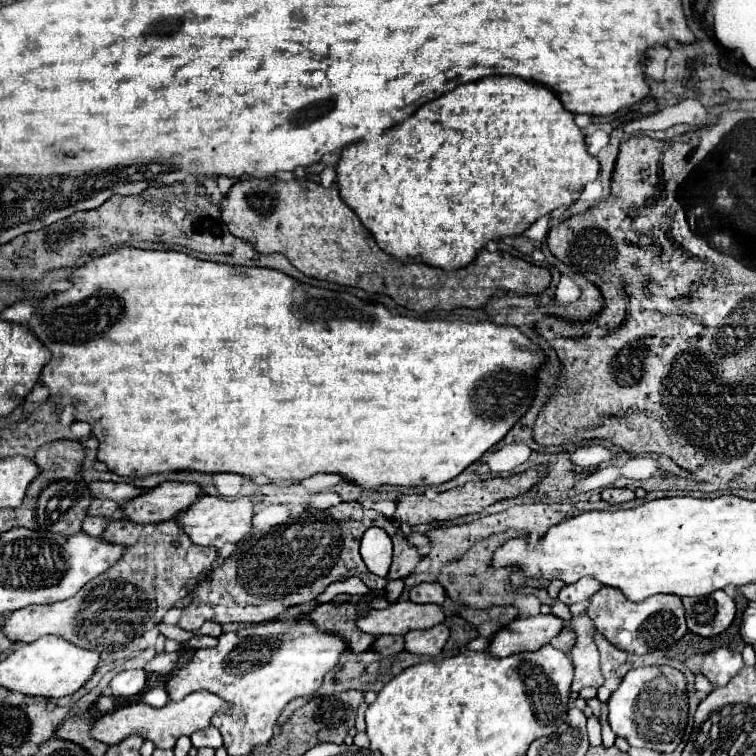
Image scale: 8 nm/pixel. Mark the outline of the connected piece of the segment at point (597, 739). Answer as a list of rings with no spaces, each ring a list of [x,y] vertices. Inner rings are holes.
[[[591,716],[587,720],[587,730],[589,730],[589,740],[593,746],[599,746],[601,744],[601,726],[599,726],[599,720],[595,716]]]

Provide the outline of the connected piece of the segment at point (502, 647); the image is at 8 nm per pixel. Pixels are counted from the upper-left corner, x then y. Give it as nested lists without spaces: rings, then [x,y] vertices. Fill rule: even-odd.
[[[539,614],[531,618],[517,618],[501,628],[489,644],[489,652],[497,656],[511,656],[523,650],[539,650],[549,644],[563,630],[563,620],[553,614]]]

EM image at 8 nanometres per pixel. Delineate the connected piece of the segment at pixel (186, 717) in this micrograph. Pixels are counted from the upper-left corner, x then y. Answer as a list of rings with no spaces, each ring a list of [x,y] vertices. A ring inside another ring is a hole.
[[[197,690],[179,702],[173,702],[173,700],[167,702],[163,708],[153,708],[145,702],[137,702],[137,704],[119,708],[111,714],[101,716],[95,722],[95,730],[91,730],[91,734],[95,734],[95,738],[99,738],[103,744],[115,744],[121,738],[127,738],[131,734],[141,734],[145,740],[155,742],[157,748],[173,748],[179,736],[191,736],[193,732],[211,726],[211,718],[217,712],[227,712],[229,708],[231,706],[225,700],[217,698],[213,692]]]

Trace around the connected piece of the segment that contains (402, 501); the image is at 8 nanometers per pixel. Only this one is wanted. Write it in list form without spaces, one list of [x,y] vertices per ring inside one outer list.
[[[543,466],[513,474],[513,476],[505,476],[505,478],[491,478],[491,480],[475,480],[475,482],[467,482],[461,488],[453,488],[447,492],[439,492],[435,498],[427,498],[425,494],[407,494],[407,496],[399,496],[397,502],[397,512],[395,512],[395,520],[399,522],[407,522],[411,526],[415,524],[425,524],[425,522],[433,522],[433,520],[455,520],[459,516],[467,516],[467,514],[479,514],[483,512],[489,504],[495,504],[499,500],[505,498],[513,498],[513,496],[521,496],[527,494],[533,486],[537,486],[541,482],[541,478],[547,476],[547,470]]]

